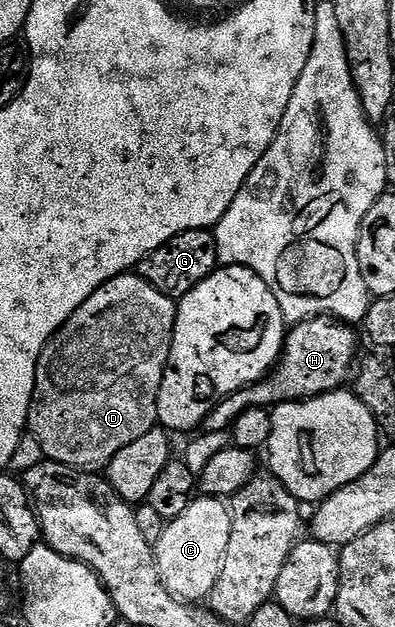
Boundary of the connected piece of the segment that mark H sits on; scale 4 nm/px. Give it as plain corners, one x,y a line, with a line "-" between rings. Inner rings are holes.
329,316
311,317
294,326
286,334
283,351
275,368
256,385
238,389
226,397
207,417
206,432
227,433
238,417
258,405
274,407
286,401
305,401
308,397
336,392
342,386
339,384
352,376
357,361
355,352
359,349
359,337
351,329
354,328
348,322

